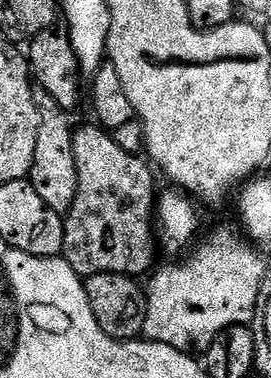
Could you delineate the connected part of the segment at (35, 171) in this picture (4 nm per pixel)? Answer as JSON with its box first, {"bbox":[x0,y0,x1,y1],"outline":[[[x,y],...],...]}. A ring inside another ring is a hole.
{"bbox":[30,88,78,215],"outline":[[[33,88],[32,98],[38,110],[38,128],[30,184],[32,190],[42,199],[42,203],[46,203],[46,207],[50,207],[55,213],[66,215],[70,211],[70,207],[74,203],[74,195],[78,191],[78,171],[72,150],[74,125],[68,122],[67,115],[60,110],[63,108],[52,100],[45,89]]]}

